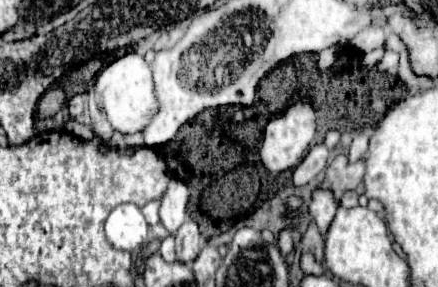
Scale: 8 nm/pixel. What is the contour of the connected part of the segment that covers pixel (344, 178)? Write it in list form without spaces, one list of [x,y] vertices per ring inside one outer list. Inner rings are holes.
[[[337,155],[337,157],[333,159],[333,163],[327,167],[325,181],[323,181],[321,187],[333,189],[335,197],[339,199],[345,191],[355,189],[355,187],[363,181],[363,173],[365,173],[363,161],[359,161],[359,163],[355,163],[355,165],[349,165],[345,155]]]

